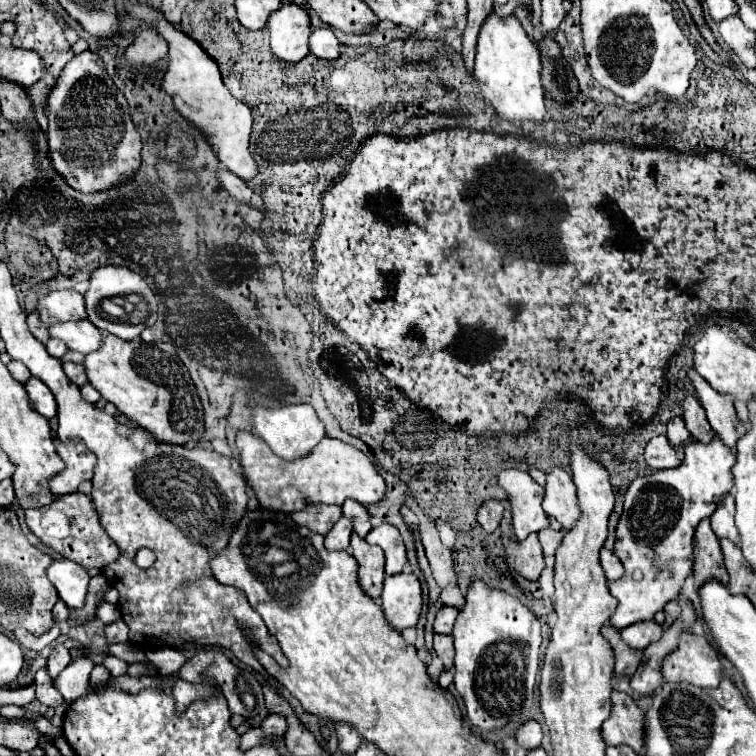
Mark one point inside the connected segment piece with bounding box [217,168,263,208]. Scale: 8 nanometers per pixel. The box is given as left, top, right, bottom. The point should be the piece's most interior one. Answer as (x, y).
(235, 186)

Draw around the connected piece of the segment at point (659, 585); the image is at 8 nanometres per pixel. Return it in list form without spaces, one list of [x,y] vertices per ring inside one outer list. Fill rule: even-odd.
[[[715,436],[709,444],[689,442],[681,466],[673,470],[655,470],[651,476],[637,478],[629,484],[613,548],[625,574],[619,580],[609,582],[611,594],[619,600],[619,606],[609,620],[615,630],[623,630],[641,620],[653,620],[669,600],[679,596],[683,580],[693,568],[693,534],[703,518],[713,514],[711,528],[717,538],[739,542],[739,532],[733,520],[733,496],[725,494],[733,488],[733,466],[735,452]],[[651,546],[661,546],[661,562],[655,560]]]

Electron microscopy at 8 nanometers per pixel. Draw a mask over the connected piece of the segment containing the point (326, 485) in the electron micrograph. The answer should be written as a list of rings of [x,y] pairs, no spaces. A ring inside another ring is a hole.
[[[247,430],[237,432],[235,444],[239,452],[241,474],[259,504],[265,508],[295,512],[309,504],[341,506],[347,498],[353,498],[359,504],[373,504],[385,494],[385,480],[381,478],[377,466],[363,452],[341,440],[323,438],[309,454],[295,460],[283,460],[281,456],[273,454],[273,450],[259,436]]]

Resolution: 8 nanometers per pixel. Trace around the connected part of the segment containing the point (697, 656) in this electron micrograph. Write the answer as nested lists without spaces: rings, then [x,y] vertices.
[[[681,632],[679,646],[661,660],[665,682],[689,682],[701,688],[713,688],[721,682],[721,662],[705,636]]]

